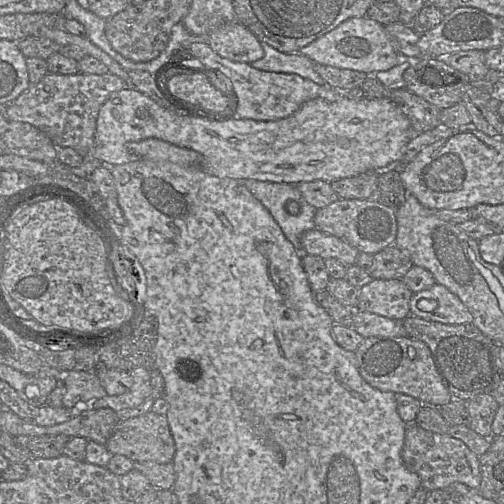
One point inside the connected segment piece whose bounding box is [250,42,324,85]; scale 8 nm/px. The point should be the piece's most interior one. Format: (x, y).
(272, 61)

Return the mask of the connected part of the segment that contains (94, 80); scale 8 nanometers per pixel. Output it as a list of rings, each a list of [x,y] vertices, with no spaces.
[[[110,72],[102,75],[84,74],[52,74],[47,73],[38,83],[31,84],[15,100],[6,105],[5,117],[10,121],[29,123],[47,134],[57,147],[71,147],[83,157],[92,157],[97,119],[100,108],[109,95],[126,87],[126,82]]]

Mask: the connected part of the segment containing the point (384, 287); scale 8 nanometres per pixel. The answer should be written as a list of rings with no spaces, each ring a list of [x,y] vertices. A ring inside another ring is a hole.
[[[374,278],[360,288],[355,310],[403,321],[410,315],[413,294],[401,279]]]

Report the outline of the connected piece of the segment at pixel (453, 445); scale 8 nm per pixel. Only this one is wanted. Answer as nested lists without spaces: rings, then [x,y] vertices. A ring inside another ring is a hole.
[[[415,423],[407,425],[402,459],[405,468],[416,473],[420,478],[421,487],[428,491],[445,489],[455,482],[465,484],[470,490],[479,488],[479,457],[461,440],[448,434],[436,434],[422,429]]]

